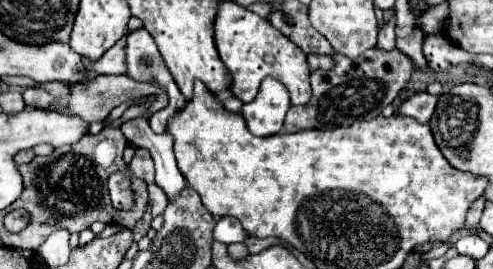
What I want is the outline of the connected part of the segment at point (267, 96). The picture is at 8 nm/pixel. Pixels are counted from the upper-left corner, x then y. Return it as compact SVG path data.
M265 79L255 101L243 105L243 117L253 135L275 135L283 127L289 103L289 93L275 79Z

